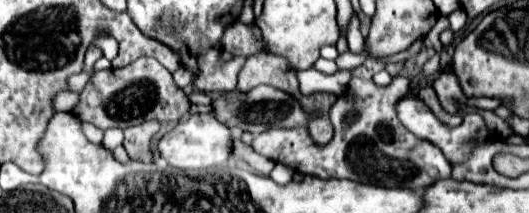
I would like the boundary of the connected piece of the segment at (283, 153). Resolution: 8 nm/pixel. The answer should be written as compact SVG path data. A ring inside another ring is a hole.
M403 76L393 78L393 82L389 86L377 86L373 80L363 80L363 78L351 78L347 90L337 96L337 102L331 106L331 122L335 128L335 136L329 144L319 146L311 140L307 128L271 128L259 136L255 136L253 140L253 150L269 160L273 160L275 164L283 164L293 168L295 172L301 172L305 176L317 176L321 180L329 180L329 178L347 178L347 180L357 180L363 184L377 184L377 186L405 186L405 188L413 188L413 190L423 190L427 186L433 186L433 182L441 180L441 178L451 178L451 164L447 162L447 158L441 154L441 150L427 142L417 138L415 134L411 134L397 118L395 114L395 106L399 100L403 100L403 96L409 94L409 80Z

